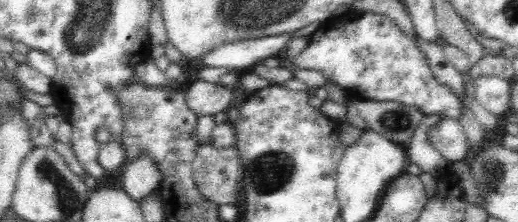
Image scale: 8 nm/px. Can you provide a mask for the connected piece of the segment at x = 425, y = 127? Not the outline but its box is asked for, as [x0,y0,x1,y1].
[405,114,453,176]

